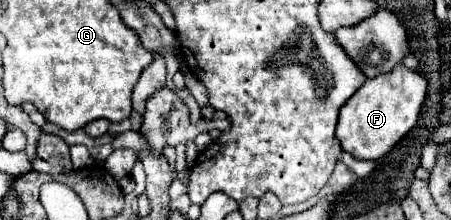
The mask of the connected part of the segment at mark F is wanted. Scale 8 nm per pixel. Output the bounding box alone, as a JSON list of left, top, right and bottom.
[336,64,426,160]

